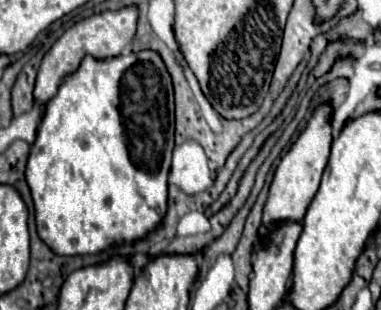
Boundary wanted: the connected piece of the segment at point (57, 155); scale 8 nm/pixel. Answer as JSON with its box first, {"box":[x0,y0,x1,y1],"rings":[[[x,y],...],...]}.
{"box":[26,51,174,257],"rings":[[[140,51],[140,53],[128,53],[124,57],[106,59],[106,61],[96,61],[90,55],[84,57],[80,69],[64,79],[56,97],[46,105],[46,113],[40,121],[40,131],[30,149],[30,157],[26,165],[26,181],[34,199],[36,229],[40,239],[52,249],[52,253],[64,255],[64,257],[96,255],[120,243],[134,243],[134,241],[146,239],[150,231],[160,227],[160,221],[164,219],[164,213],[168,209],[168,173],[170,173],[172,149],[174,149],[174,93],[172,93],[170,75],[160,55],[156,51]]]}

